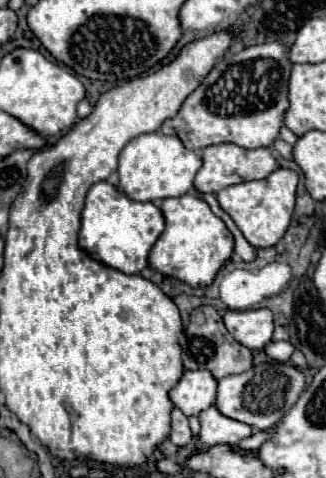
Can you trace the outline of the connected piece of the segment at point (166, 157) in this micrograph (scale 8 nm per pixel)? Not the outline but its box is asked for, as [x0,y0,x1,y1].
[119,131,201,201]

